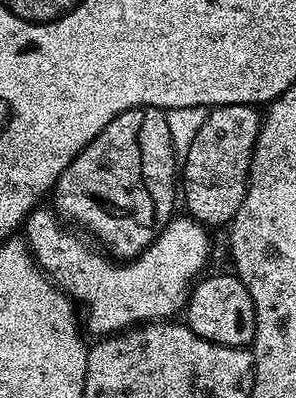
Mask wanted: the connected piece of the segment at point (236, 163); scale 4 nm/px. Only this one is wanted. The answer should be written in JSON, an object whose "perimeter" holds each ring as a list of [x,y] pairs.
{"perimeter":[[[229,104],[206,111],[207,119],[195,130],[191,143],[187,146],[187,159],[181,162],[181,202],[187,205],[186,213],[208,228],[226,227],[235,217],[241,200],[245,200],[247,178],[251,175],[251,151],[259,135],[261,114],[256,107]]]}

